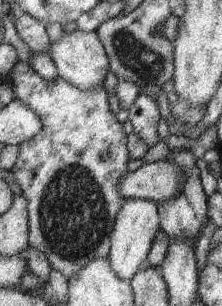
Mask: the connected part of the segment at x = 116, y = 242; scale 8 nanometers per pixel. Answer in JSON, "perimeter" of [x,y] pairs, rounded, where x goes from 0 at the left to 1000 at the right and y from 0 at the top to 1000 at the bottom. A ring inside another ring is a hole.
{"perimeter":[[[635,647],[568,650],[514,712],[495,827],[482,837],[509,889],[536,908],[586,918],[635,876],[653,873],[662,833],[716,748],[721,719],[703,660]]]}

